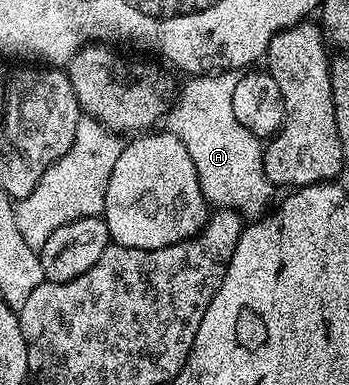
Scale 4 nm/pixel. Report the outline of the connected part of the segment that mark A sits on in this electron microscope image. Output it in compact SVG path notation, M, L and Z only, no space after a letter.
M217 71L185 80L188 82L184 90L181 93L179 90L178 98L166 115L166 129L176 136L186 151L190 151L194 171L198 171L200 190L209 206L234 209L245 219L259 219L273 204L274 186L266 175L265 146L261 138L246 131L234 115L236 79L235 72Z

